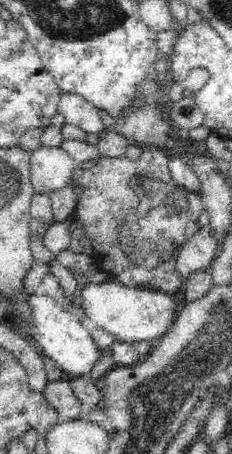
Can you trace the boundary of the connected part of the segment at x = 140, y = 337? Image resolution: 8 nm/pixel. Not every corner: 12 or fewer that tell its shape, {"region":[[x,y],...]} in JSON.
{"region":[[89,282],[90,326],[119,342],[157,344],[174,325],[171,294]]}

